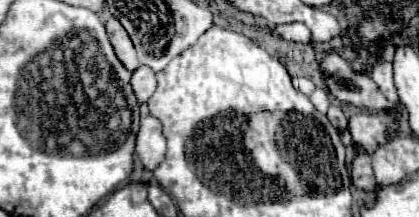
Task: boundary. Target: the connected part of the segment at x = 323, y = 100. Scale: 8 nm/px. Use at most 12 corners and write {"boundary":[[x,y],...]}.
{"boundary":[[325,90],[311,92],[309,100],[321,114],[327,114],[329,96]]}

